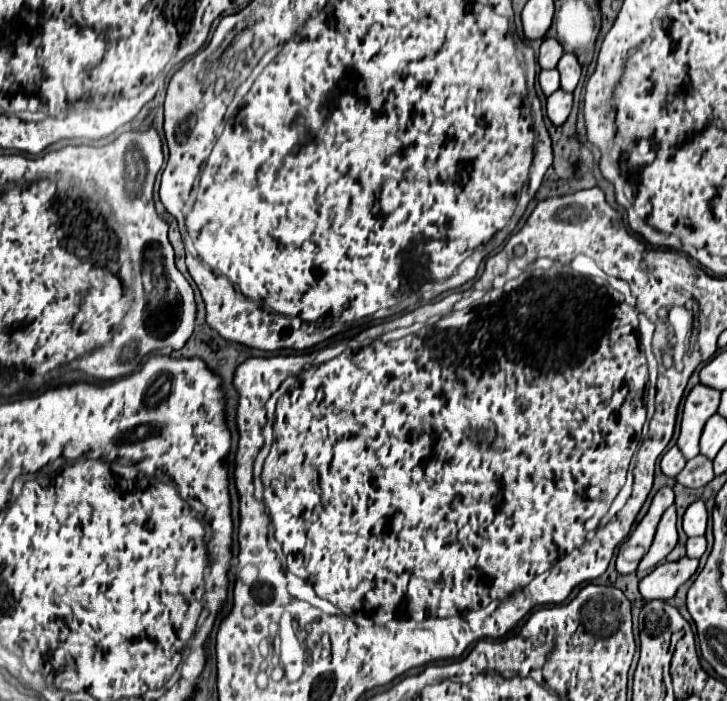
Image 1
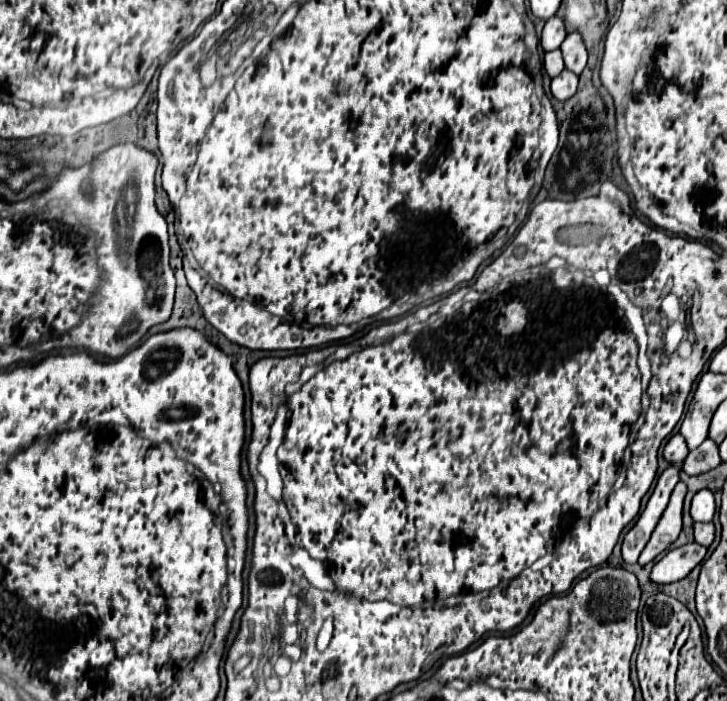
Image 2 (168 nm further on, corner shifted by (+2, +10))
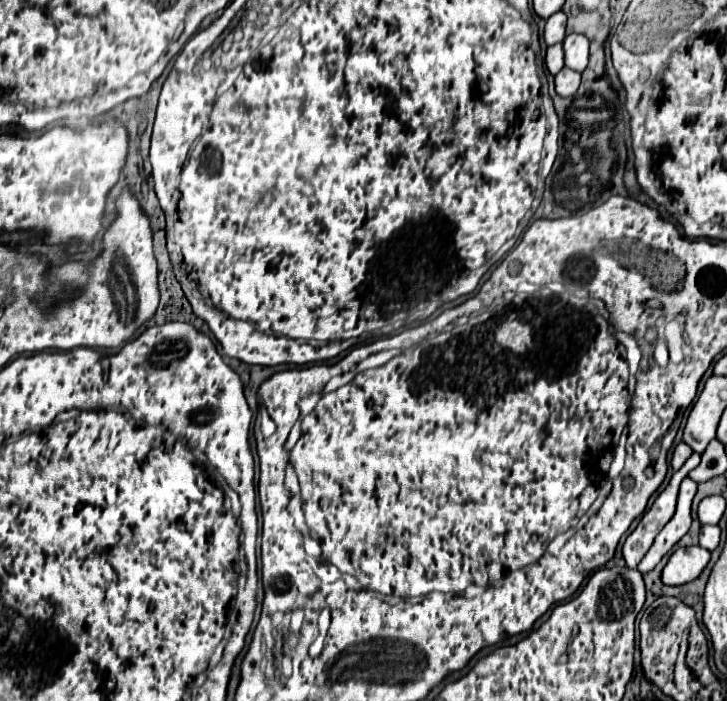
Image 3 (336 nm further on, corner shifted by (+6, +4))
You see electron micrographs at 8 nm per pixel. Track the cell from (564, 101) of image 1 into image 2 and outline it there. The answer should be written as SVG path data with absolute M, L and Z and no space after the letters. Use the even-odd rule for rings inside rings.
M563 70L561 76L555 76L551 80L551 94L553 94L553 98L557 98L559 102L569 100L577 92L577 82L579 82L579 78L573 72Z

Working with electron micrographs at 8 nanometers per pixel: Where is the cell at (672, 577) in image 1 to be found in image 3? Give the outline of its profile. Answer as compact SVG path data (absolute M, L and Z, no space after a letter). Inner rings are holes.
M701 546L677 548L669 558L661 580L667 586L687 584L703 572L703 568L709 564L709 560L711 560L711 552Z

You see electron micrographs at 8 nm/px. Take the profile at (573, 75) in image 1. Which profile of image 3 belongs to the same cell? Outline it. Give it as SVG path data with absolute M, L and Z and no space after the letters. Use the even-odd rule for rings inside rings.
M569 34L563 40L563 46L565 46L565 66L583 72L589 60L589 40L583 34Z

